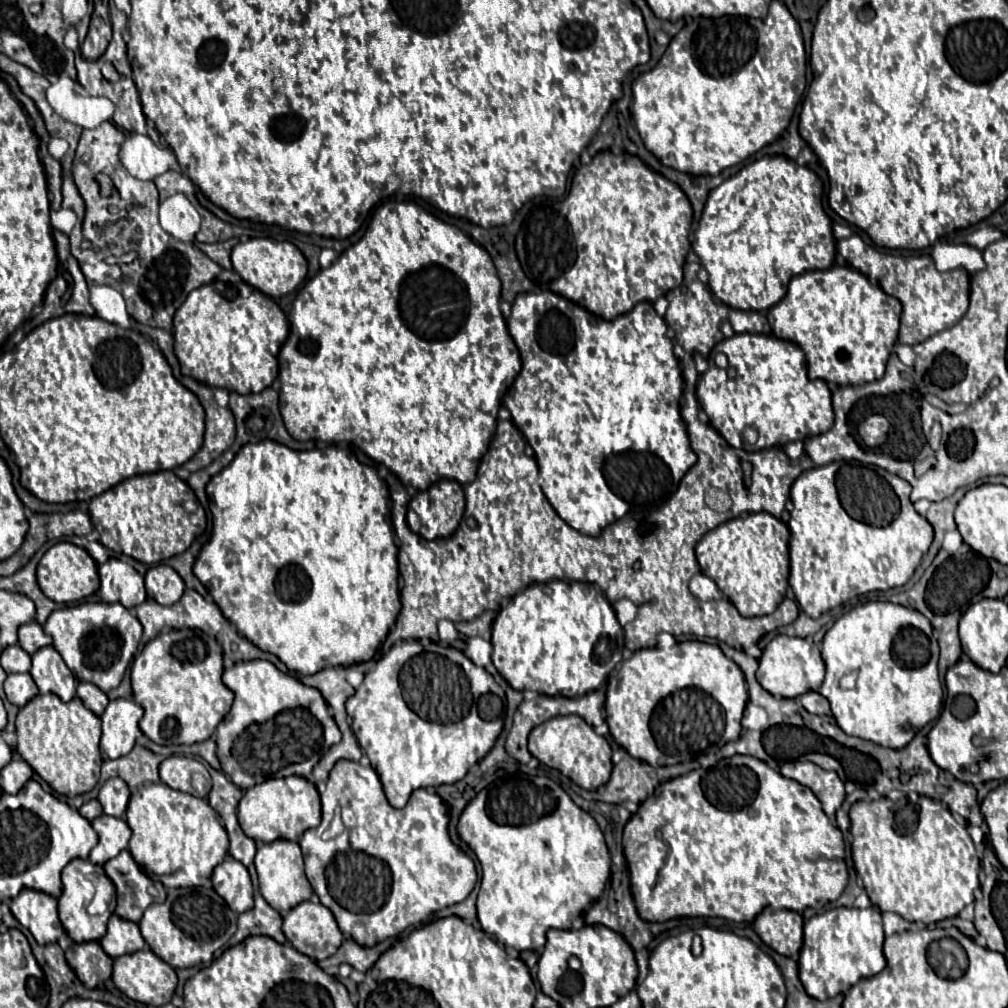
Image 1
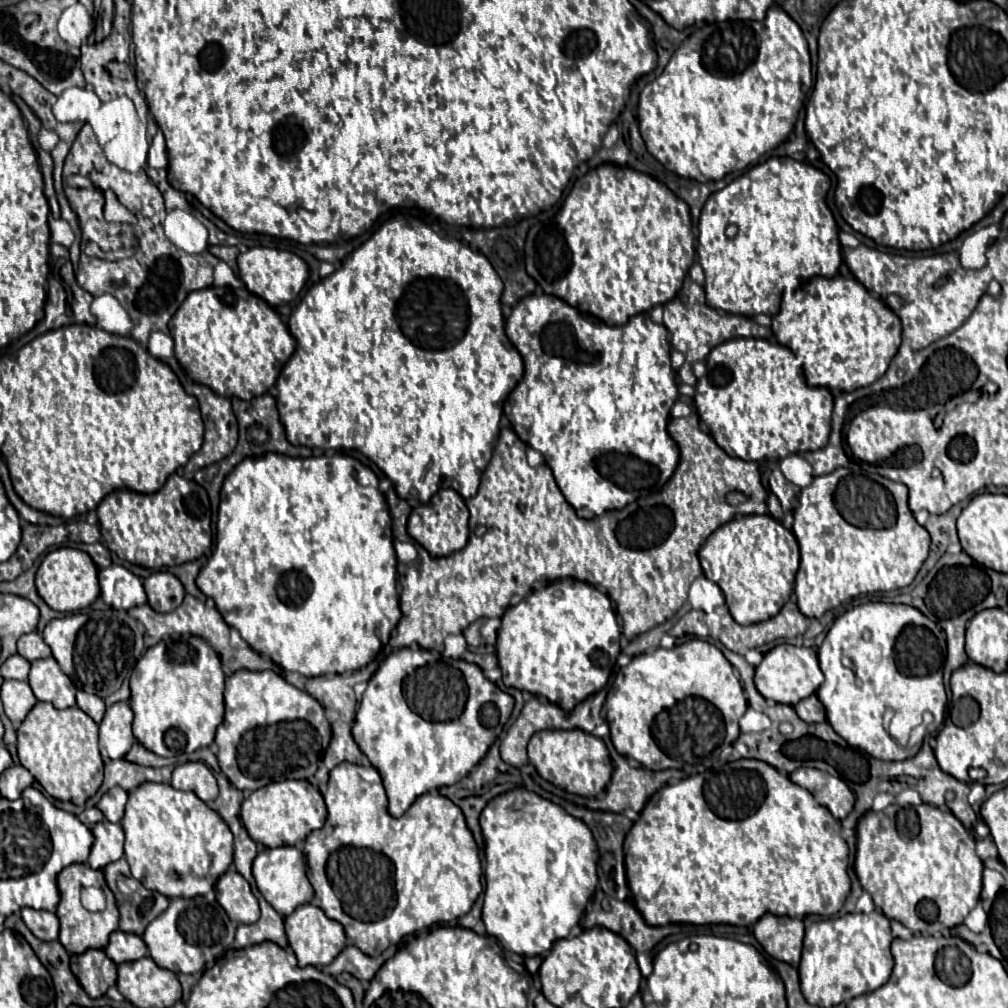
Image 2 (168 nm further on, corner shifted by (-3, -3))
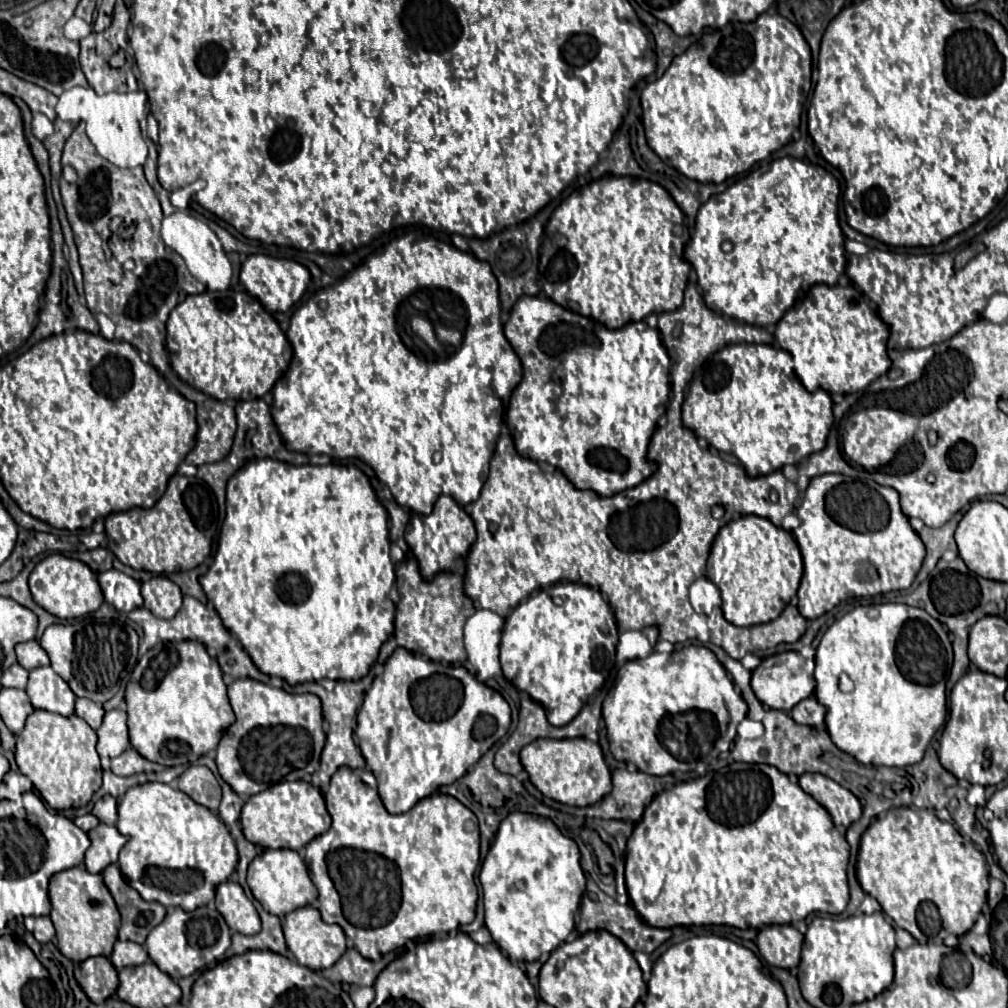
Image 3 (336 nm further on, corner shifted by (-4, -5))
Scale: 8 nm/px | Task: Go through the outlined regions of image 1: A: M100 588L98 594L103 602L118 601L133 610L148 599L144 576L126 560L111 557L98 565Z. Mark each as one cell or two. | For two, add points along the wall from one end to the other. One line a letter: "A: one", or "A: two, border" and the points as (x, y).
A: one

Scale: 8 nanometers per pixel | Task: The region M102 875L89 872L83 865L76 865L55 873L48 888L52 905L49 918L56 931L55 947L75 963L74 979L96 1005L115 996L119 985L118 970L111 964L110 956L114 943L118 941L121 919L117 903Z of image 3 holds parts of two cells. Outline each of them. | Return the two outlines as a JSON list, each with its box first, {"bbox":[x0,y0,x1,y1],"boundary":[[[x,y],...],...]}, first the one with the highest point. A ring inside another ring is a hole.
[{"bbox":[48,865,120,963],"boundary":[[[76,865],[55,873],[50,879],[48,893],[52,908],[49,918],[56,931],[55,947],[71,962],[79,963],[95,956],[110,958],[114,943],[118,941],[120,913],[102,875]]]},{"bbox":[74,957,119,1005],"boundary":[[[89,957],[75,963],[74,967],[74,979],[92,1003],[100,1005],[115,996],[119,985],[118,970],[111,964],[110,958]]]}]

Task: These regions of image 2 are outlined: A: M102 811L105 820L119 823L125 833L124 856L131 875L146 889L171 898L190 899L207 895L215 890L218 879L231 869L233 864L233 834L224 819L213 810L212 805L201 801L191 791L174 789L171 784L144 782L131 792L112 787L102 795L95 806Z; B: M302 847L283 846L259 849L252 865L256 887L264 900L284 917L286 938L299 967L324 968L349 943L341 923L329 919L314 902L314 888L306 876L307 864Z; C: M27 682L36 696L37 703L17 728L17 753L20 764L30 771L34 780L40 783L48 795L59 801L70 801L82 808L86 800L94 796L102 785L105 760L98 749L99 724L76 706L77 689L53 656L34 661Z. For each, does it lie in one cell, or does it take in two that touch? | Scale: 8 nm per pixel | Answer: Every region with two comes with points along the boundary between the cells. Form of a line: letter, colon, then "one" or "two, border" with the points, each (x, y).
A: two, border (129, 792), (124, 808), (119, 823)
B: two, border (314, 902), (300, 904), (284, 917)
C: two, border (37, 702), (50, 702), (60, 709), (67, 706), (75, 706)

